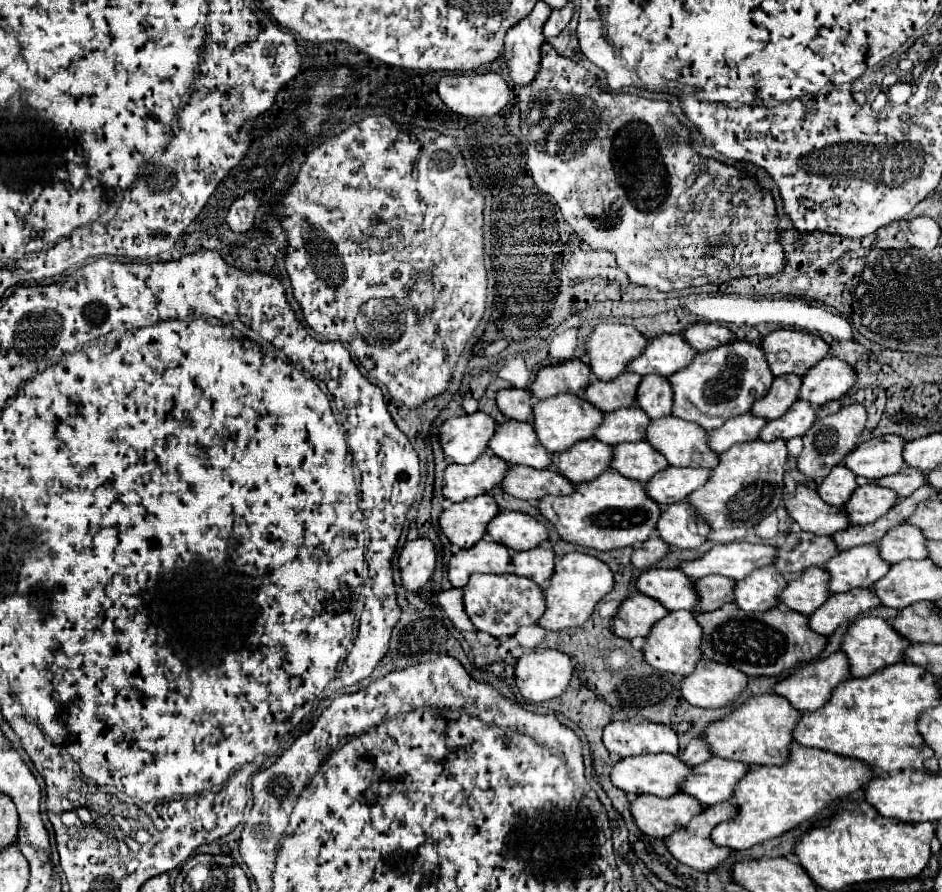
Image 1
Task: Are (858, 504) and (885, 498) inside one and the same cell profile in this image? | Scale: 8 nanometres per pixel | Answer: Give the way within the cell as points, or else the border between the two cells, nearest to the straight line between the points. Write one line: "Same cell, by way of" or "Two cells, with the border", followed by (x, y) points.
Same cell, by way of (882, 503)

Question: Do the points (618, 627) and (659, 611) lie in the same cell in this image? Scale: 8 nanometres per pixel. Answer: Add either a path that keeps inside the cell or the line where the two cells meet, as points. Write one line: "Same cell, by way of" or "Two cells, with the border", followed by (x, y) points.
Same cell, by way of (626, 630), (631, 623)

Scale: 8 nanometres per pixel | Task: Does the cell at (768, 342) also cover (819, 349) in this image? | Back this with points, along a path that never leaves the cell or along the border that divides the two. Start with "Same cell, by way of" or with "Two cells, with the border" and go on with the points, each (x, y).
Same cell, by way of (797, 344)

